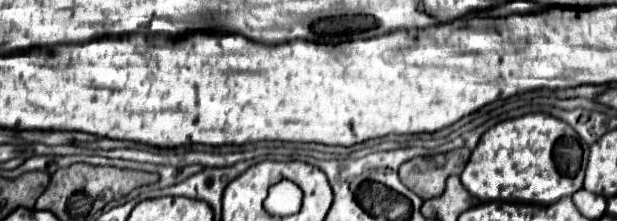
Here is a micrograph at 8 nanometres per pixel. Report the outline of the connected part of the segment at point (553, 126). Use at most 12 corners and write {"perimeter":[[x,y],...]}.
{"perimeter":[[530,113],[488,129],[460,179],[480,201],[550,205],[588,149]]}

